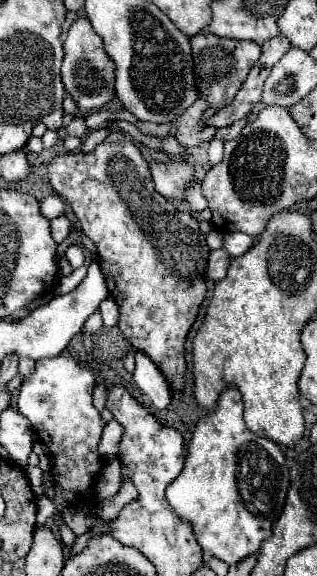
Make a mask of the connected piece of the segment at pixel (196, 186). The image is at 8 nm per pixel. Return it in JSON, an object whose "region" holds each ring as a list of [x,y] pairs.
{"region":[[[198,180],[192,182],[192,186],[188,186],[186,190],[186,202],[190,204],[192,212],[202,212],[206,208],[206,198],[202,194],[202,186]]]}

